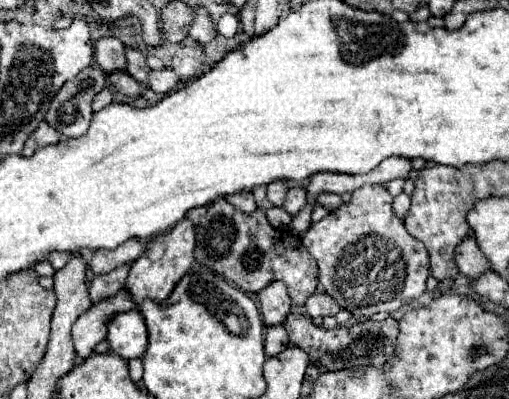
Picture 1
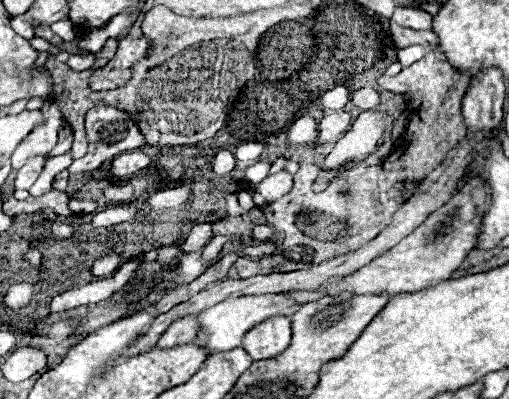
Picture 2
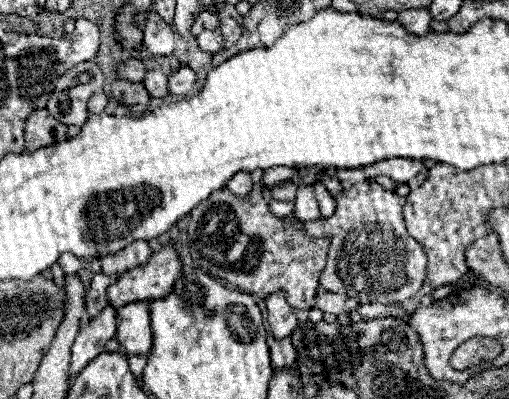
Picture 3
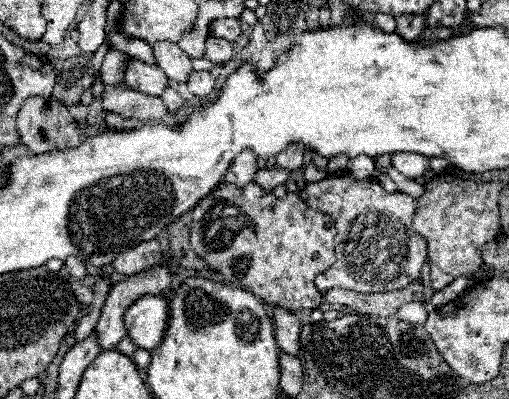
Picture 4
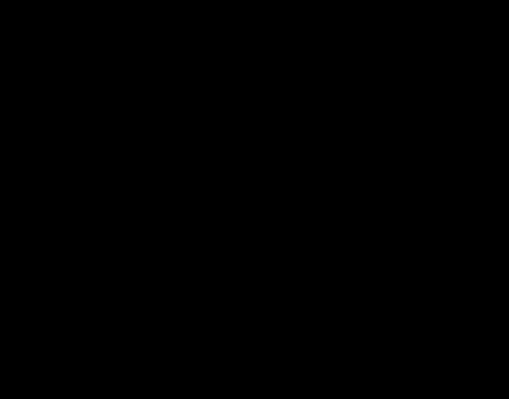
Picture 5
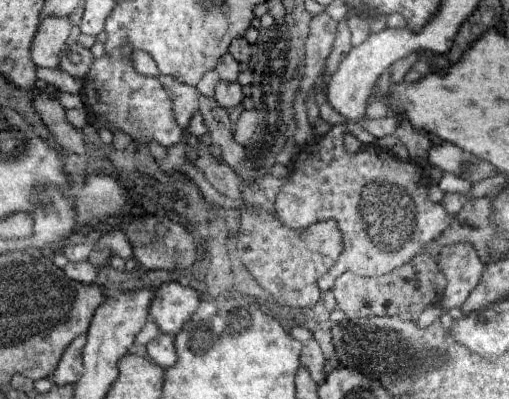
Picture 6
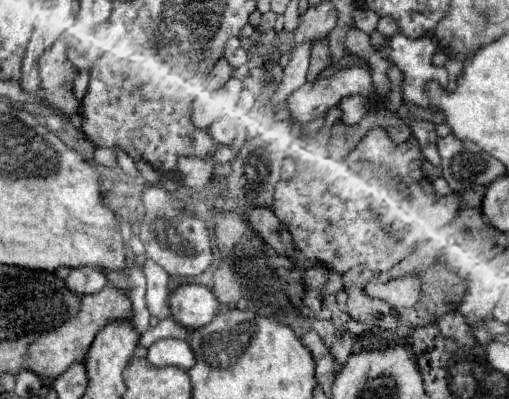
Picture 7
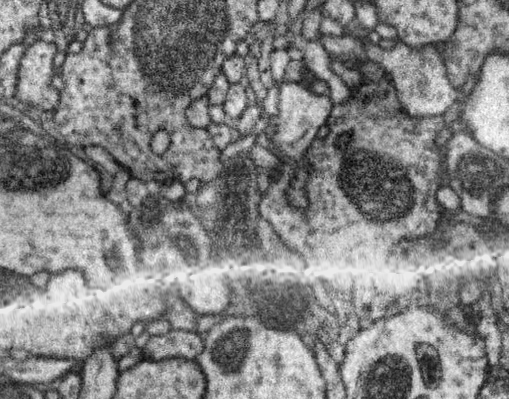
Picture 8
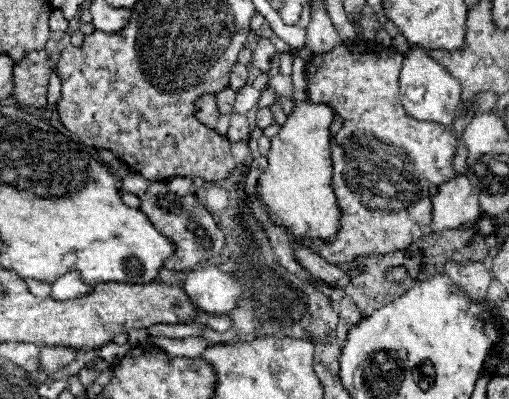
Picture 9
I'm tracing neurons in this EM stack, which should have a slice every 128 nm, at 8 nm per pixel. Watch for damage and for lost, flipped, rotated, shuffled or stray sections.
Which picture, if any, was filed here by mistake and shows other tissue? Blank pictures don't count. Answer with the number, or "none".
2

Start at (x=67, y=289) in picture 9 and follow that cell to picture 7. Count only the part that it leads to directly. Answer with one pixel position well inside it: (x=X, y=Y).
(x=82, y=280)

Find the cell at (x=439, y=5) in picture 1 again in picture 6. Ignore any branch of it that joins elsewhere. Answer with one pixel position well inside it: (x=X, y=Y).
(x=348, y=92)

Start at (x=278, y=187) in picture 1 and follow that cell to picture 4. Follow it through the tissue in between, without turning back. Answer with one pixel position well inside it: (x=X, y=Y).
(x=292, y=159)

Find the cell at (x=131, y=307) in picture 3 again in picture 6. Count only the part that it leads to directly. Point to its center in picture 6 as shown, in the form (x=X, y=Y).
(x=173, y=305)

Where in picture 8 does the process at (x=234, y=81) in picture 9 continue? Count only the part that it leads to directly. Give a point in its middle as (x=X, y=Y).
(x=234, y=67)

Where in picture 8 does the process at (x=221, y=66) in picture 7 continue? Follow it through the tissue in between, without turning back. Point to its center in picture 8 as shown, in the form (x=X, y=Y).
(x=217, y=93)

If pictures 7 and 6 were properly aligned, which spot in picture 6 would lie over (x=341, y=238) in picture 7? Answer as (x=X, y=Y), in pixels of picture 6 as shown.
(x=334, y=234)

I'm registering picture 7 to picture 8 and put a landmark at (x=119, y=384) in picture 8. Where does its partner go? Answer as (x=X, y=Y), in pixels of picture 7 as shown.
(x=119, y=389)

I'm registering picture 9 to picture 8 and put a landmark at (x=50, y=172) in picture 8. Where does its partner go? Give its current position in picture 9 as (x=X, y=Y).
(x=57, y=171)

